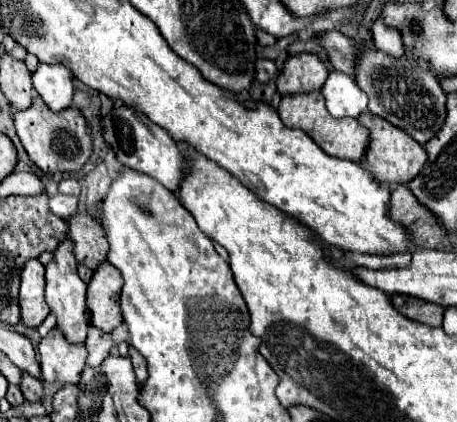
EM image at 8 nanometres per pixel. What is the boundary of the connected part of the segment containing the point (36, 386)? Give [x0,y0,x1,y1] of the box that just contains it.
[21,373,43,401]

